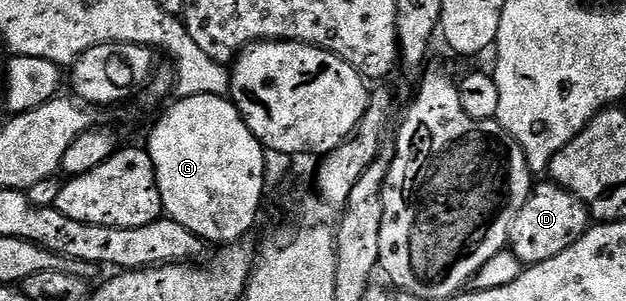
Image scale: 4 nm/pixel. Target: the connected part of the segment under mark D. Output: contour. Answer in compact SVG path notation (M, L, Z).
M545 182L535 183L530 196L524 202L520 214L516 214L516 222L512 222L508 251L516 254L523 266L548 262L548 258L556 258L556 254L568 250L572 242L576 242L591 227L590 209L580 198L576 198L559 184Z

